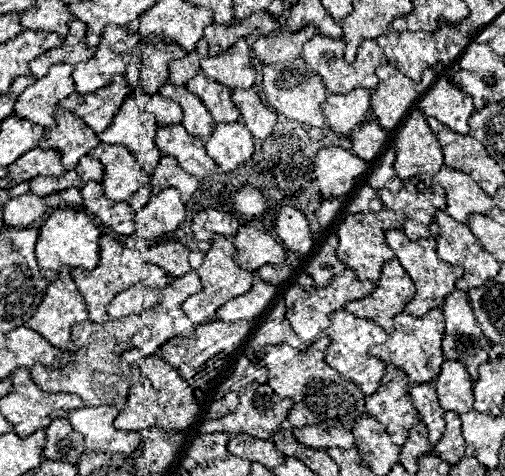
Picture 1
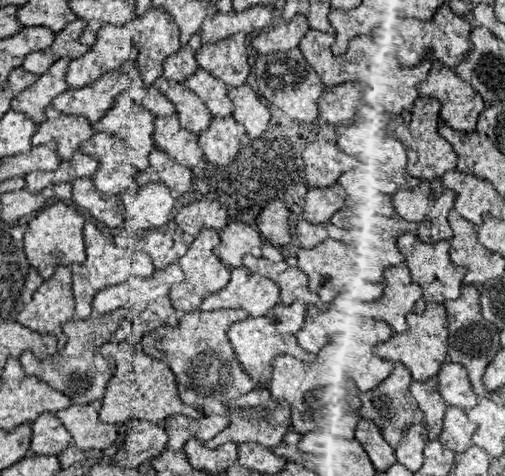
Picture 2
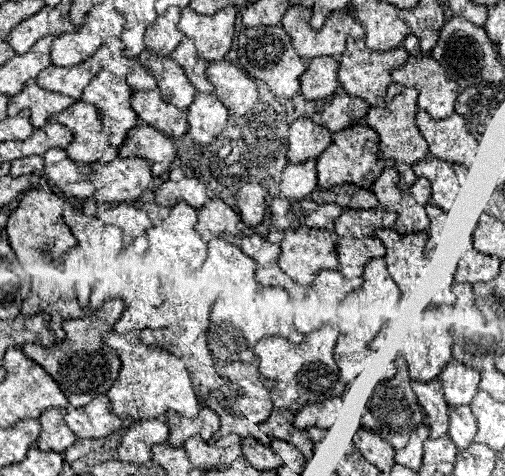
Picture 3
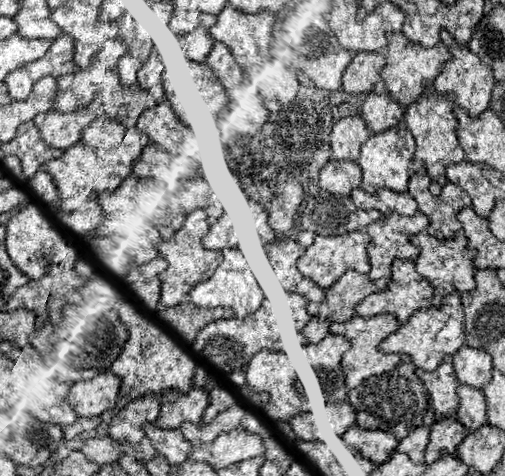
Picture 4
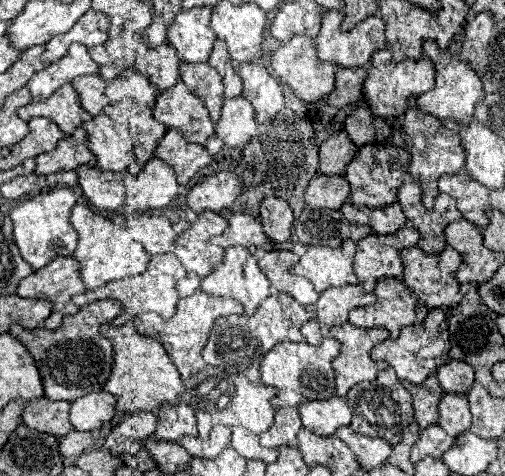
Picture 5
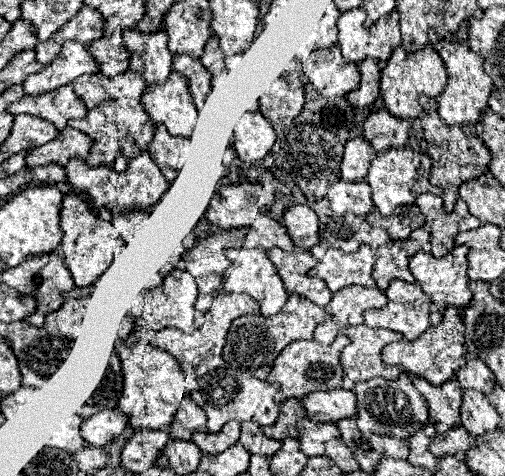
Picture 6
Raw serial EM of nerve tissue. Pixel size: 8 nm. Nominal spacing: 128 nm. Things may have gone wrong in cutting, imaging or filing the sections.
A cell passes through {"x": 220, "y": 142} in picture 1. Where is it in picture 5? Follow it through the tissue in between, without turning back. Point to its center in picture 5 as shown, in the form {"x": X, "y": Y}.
{"x": 237, "y": 127}

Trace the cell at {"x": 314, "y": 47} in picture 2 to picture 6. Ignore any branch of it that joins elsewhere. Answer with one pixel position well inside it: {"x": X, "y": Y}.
{"x": 355, "y": 44}

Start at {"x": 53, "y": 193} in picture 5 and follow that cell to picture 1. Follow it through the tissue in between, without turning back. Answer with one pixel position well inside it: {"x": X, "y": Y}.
{"x": 70, "y": 238}

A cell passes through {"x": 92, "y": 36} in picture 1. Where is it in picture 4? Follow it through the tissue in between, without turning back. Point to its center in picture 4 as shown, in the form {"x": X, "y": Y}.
{"x": 81, "y": 17}

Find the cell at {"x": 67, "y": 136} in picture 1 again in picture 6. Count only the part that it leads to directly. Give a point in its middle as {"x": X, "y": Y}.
{"x": 62, "y": 105}

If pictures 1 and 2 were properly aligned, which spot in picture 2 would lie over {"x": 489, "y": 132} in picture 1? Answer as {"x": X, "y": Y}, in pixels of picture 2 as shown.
{"x": 502, "y": 135}

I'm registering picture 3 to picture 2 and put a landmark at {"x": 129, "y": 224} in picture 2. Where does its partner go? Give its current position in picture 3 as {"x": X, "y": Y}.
{"x": 101, "y": 200}

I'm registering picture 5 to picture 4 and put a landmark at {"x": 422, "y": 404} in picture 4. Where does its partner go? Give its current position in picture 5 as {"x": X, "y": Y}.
{"x": 410, "y": 417}

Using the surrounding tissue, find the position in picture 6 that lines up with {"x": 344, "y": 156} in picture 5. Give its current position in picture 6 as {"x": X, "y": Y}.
{"x": 363, "y": 160}

